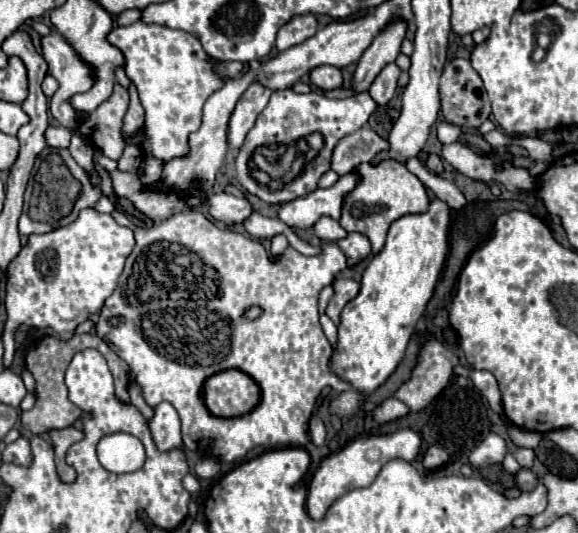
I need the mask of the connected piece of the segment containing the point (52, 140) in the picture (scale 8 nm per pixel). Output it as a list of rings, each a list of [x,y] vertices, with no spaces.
[[[51,125],[45,133],[45,139],[49,143],[49,147],[55,147],[55,149],[67,149],[69,147],[69,141],[71,141],[71,131],[67,127],[57,127],[57,125]]]

